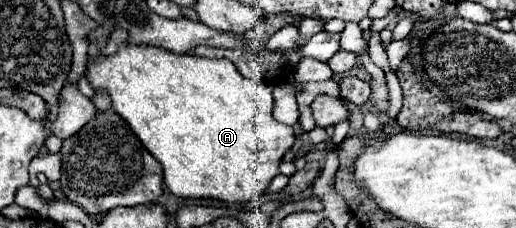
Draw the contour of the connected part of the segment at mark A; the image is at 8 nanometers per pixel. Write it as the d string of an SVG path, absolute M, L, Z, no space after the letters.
M125 42L125 44L121 44L117 48L115 54L93 58L87 64L85 76L93 84L95 92L103 90L103 92L107 92L111 96L113 110L129 124L129 128L137 134L137 138L143 142L143 146L161 162L165 184L175 196L183 196L183 198L217 198L217 200L223 200L228 205L250 202L253 198L257 198L259 194L263 194L265 188L269 186L269 182L279 174L279 162L281 162L283 154L295 142L293 128L277 122L273 118L273 114L271 114L273 112L273 86L267 84L267 82L255 82L255 80L249 80L249 78L241 76L237 72L237 68L229 60L211 60L211 58L201 58L201 56L193 56L193 54L175 54L171 50L163 50L163 48L155 48L155 46L143 46L143 44L131 46L131 44Z

